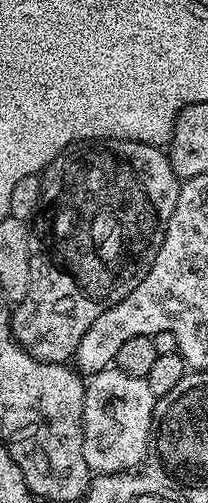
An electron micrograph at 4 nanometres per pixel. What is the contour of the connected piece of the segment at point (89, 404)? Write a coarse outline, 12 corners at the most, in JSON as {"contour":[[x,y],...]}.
{"contour":[[111,365],[85,380],[91,472],[143,466],[156,396]]}

